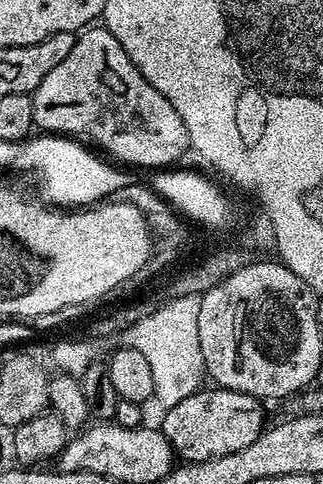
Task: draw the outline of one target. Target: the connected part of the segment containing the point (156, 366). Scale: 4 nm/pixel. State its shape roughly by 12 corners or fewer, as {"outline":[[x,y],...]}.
{"outline":[[200,299],[170,300],[120,336],[163,409],[203,387]]}

